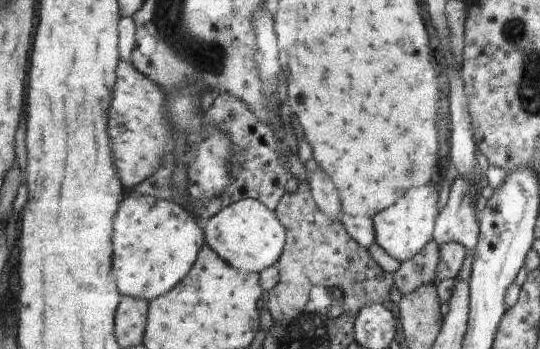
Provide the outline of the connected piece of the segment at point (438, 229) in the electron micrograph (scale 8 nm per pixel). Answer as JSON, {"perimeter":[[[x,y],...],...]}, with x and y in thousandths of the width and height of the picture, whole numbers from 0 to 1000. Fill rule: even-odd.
{"perimeter":[[[846,504],[833,544],[833,567],[819,607],[811,613],[809,648],[804,653],[802,688],[813,705],[826,693],[844,693],[856,699],[865,716],[878,716],[885,705],[885,682],[889,670],[883,590],[874,579],[870,556],[867,556],[867,516]]]}

